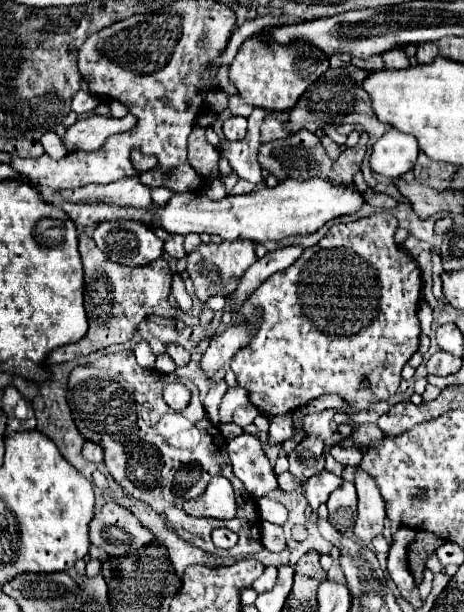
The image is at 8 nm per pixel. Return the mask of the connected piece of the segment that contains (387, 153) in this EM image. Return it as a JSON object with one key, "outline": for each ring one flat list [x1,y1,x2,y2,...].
{"outline":[[392,127,374,143,370,155,370,167,378,175,398,179,414,167,416,157,418,157,416,139]]}

